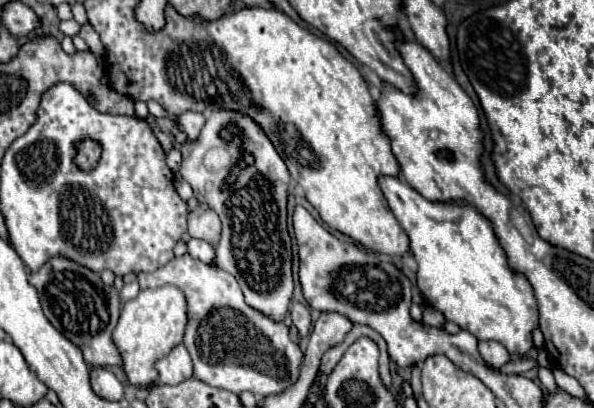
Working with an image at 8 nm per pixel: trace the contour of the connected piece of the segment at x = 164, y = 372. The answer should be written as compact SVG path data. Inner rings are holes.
M183 344L175 346L165 358L157 362L159 370L159 382L161 384L179 384L193 374L193 364L189 358L189 352L185 350Z

